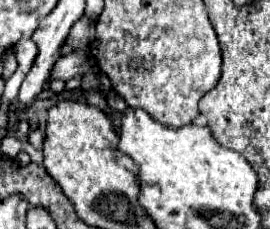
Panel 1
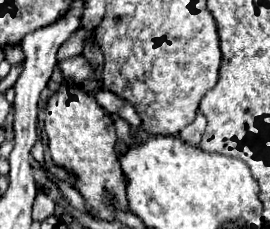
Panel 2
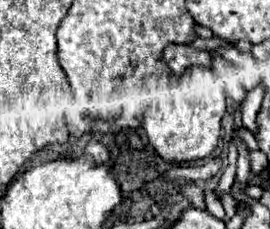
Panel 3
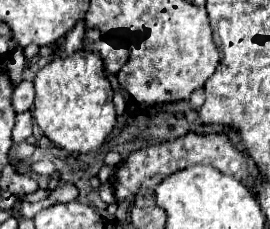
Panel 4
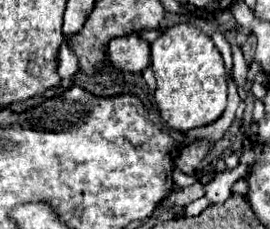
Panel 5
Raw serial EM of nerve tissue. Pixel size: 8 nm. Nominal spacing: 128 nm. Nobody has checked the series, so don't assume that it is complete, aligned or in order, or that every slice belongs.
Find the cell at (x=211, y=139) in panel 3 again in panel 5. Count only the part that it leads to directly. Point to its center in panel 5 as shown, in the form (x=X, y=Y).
(x=189, y=85)

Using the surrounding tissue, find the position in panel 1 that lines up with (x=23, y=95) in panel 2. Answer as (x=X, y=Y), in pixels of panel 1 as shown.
(x=24, y=97)

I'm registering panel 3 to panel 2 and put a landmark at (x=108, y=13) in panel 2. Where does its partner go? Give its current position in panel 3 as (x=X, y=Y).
(x=172, y=15)

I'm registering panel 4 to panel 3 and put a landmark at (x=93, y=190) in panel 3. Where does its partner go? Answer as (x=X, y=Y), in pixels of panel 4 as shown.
(x=169, y=190)

